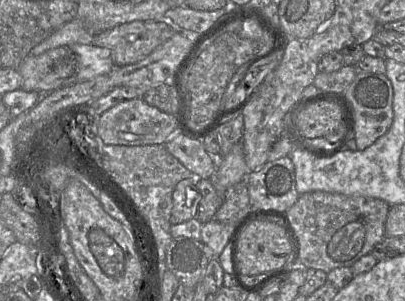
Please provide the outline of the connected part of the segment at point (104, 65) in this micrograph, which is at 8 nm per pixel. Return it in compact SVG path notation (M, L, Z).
M78 43L70 45L70 48L76 54L78 60L75 82L87 81L100 75L106 75L109 74L115 67L121 67L115 66L112 59L112 53L107 48L99 47L93 44Z

